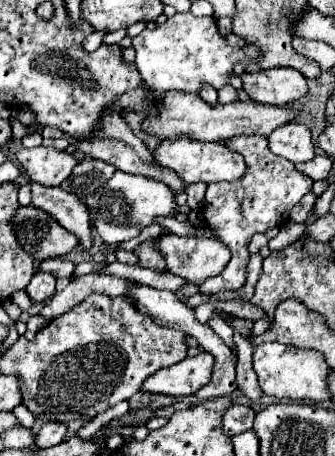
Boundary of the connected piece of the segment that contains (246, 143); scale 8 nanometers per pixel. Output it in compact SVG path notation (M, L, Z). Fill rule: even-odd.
M236 136L234 140L226 144L244 156L248 172L244 174L242 180L208 184L206 188L202 214L208 226L214 228L216 238L222 240L232 252L232 260L222 270L222 274L214 276L214 280L206 280L206 284L200 286L200 292L206 292L206 294L216 294L224 290L240 290L246 282L246 264L250 260L250 258L244 258L244 254L248 252L246 250L248 240L256 232L266 232L274 226L280 226L282 220L286 222L294 204L312 188L310 176L298 172L292 162L268 150L266 136Z

